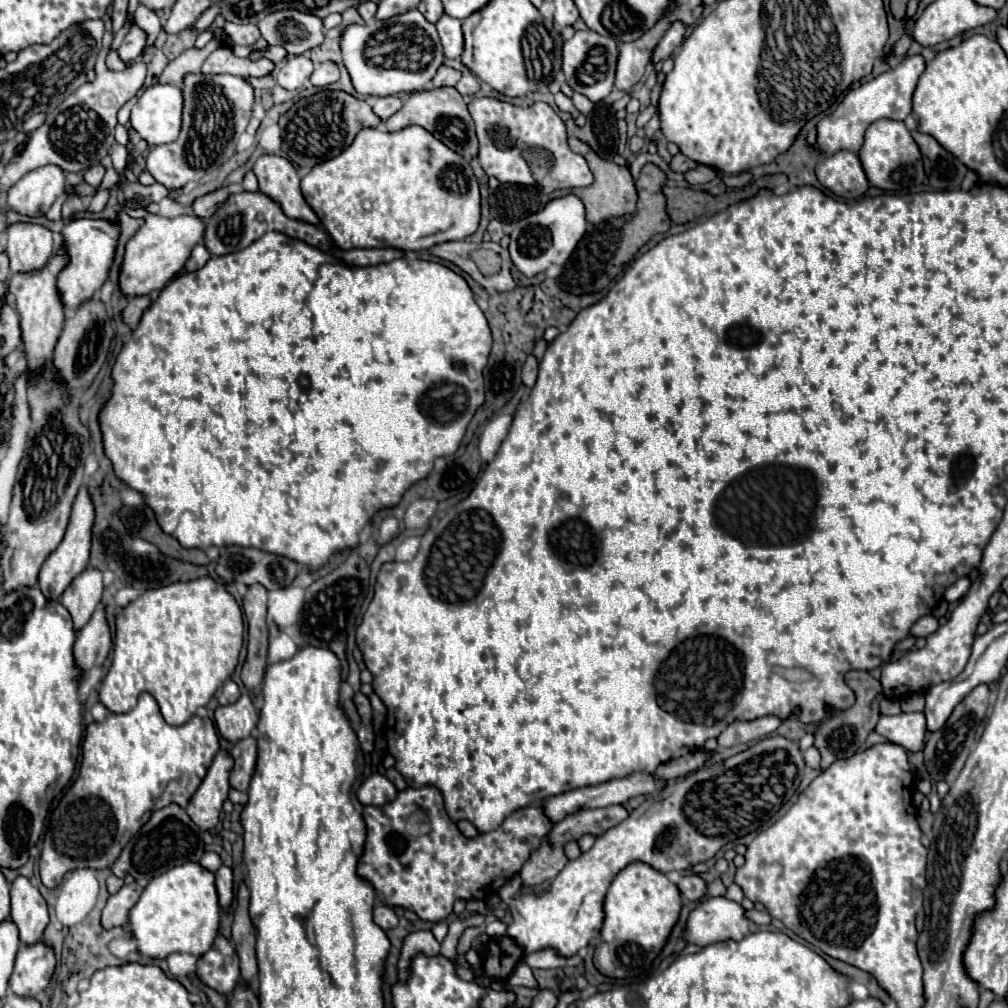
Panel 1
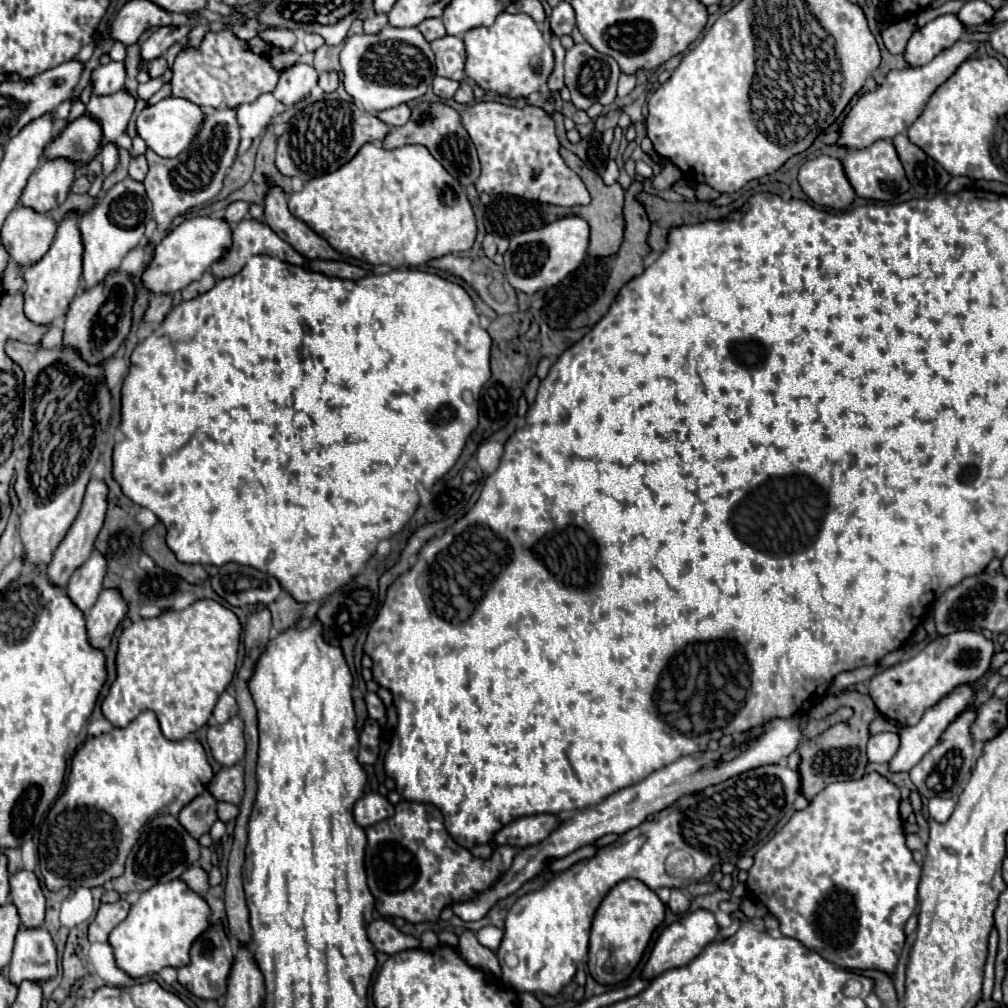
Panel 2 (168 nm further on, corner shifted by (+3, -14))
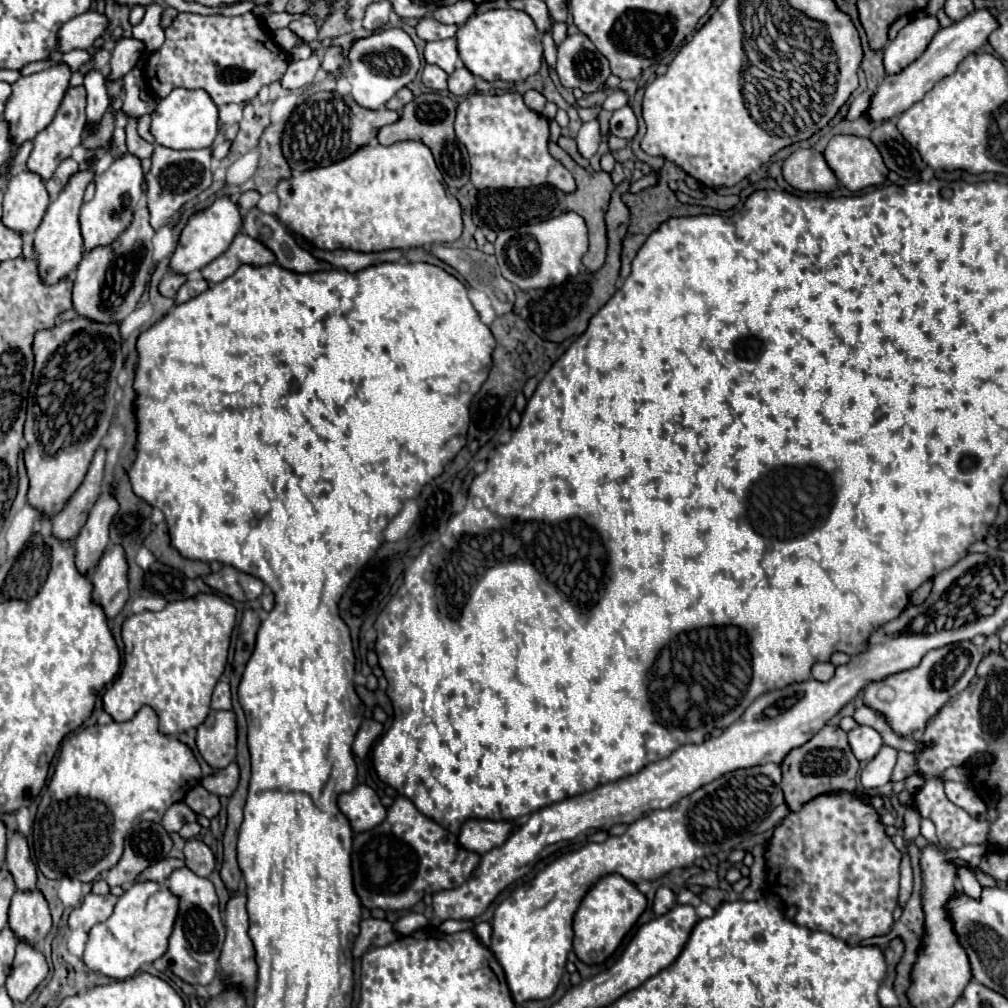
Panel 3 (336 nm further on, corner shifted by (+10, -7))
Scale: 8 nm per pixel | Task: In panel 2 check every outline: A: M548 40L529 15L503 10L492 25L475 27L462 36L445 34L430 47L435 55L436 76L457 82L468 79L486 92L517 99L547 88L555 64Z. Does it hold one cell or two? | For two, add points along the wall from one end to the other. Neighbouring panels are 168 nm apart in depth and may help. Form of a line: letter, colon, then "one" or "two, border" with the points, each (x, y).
A: two, border (462, 36), (461, 40), (465, 51), (463, 72), (467, 78)

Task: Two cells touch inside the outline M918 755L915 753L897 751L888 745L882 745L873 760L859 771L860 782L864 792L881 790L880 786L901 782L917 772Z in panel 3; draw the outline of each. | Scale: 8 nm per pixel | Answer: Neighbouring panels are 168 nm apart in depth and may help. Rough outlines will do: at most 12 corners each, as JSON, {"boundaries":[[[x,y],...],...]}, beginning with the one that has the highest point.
{"boundaries":[[[882,745],[859,771],[864,792],[890,786],[897,750]],[[897,751],[890,784],[917,772],[915,753]]]}

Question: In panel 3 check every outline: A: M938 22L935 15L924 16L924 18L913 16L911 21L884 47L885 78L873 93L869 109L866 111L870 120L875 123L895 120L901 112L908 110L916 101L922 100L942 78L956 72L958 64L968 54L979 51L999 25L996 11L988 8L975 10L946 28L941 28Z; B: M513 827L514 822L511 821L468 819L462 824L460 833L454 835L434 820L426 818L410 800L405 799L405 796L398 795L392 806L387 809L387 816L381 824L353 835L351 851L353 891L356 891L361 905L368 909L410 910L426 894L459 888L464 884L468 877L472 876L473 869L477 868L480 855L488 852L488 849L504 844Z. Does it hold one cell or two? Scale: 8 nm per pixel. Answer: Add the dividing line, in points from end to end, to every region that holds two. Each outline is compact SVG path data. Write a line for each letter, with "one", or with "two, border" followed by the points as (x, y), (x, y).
A: two, border (940, 27), (925, 47), (925, 50), (914, 61), (897, 73), (885, 75)
B: two, border (457, 835), (456, 842), (460, 847), (469, 851), (475, 851), (479, 855)

